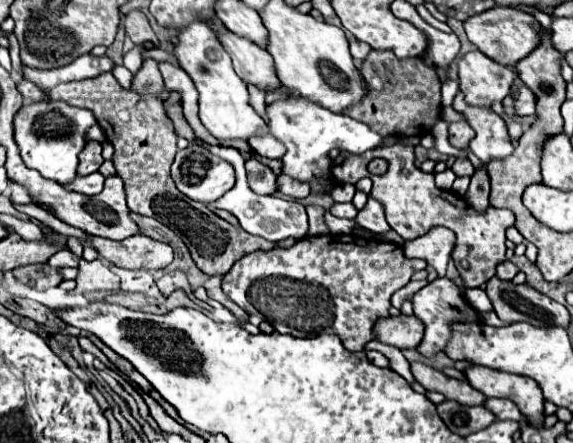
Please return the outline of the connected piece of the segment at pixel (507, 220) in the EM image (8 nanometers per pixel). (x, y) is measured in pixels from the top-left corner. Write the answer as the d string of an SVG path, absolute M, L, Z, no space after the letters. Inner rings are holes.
M402 144L394 146L382 146L376 150L368 150L364 154L350 154L340 152L340 156L332 162L332 176L338 182L356 184L360 178L372 178L374 188L372 196L384 204L386 208L386 220L390 228L400 234L404 240L416 240L424 236L434 226L450 228L456 234L452 260L462 276L462 290L466 288L480 288L486 284L492 276L496 276L496 266L506 262L506 230L514 226L514 214L510 210L500 210L494 206L488 206L484 212L476 212L462 196L454 192L444 192L436 188L434 174L424 174L414 164L414 148L402 148ZM372 158L384 158L388 162L388 170L382 176L370 176L368 162ZM462 260L468 260L470 270L464 270L460 266Z

